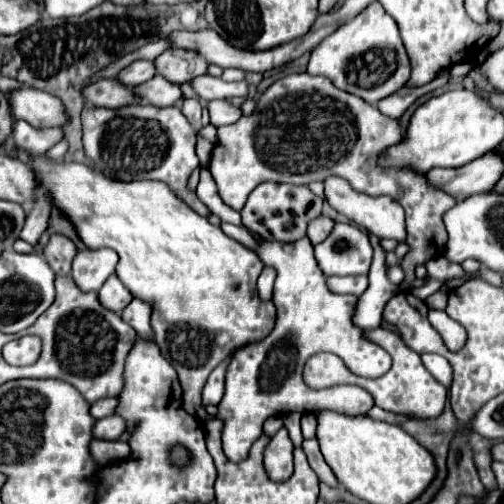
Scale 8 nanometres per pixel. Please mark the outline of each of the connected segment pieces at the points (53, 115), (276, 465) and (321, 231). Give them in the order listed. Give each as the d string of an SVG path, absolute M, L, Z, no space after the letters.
M23 85L11 91L7 99L11 105L11 115L15 119L25 119L35 127L63 127L67 123L61 101L45 91Z
M281 427L263 451L263 467L273 481L287 481L293 473L293 443L285 427Z
M319 215L317 219L313 219L313 221L309 223L307 235L309 235L311 243L317 245L317 243L321 243L323 239L327 239L327 235L333 231L333 227L335 227L335 221L333 221L333 219Z

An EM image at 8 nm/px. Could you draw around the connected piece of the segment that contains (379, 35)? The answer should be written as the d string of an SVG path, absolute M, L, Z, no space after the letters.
M375 1L361 15L341 25L311 51L307 73L323 75L331 79L335 87L375 105L407 85L411 77L411 65L407 53L403 51L395 19L387 15L379 1Z

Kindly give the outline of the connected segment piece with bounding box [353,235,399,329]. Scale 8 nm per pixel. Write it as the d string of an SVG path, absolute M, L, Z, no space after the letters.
M369 235L371 243L373 243L373 263L369 269L369 287L365 289L365 293L359 297L359 303L355 307L355 325L361 329L373 329L373 327L381 327L381 319L383 319L383 307L387 305L387 301L391 299L391 295L395 295L399 291L397 285L393 285L387 279L385 273L385 251L379 247L379 237Z

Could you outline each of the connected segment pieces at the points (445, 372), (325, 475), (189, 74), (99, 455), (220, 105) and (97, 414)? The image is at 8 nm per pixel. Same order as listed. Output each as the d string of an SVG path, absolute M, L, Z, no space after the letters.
M423 353L423 355L421 355L421 361L423 361L423 365L427 367L427 371L429 371L439 383L443 383L445 387L451 385L451 365L449 365L441 355Z
M307 439L307 441L303 441L301 447L303 447L303 451L305 451L305 455L307 455L313 471L319 475L319 479L323 483L335 487L337 485L337 479L335 479L335 475L331 475L331 469L327 467L327 463L325 463L321 451L319 451L319 443L315 439Z
M173 47L163 55L159 55L155 59L155 65L157 65L157 73L163 75L165 79L171 79L171 83L191 81L199 75L205 75L209 67L209 63L197 51L179 49L179 47Z
M93 439L91 441L91 455L97 463L109 465L109 463L115 463L115 461L123 459L123 455L129 455L129 443L127 441Z
M213 99L209 105L209 115L211 115L211 123L217 127L217 125L229 125L229 123L235 123L239 121L239 117L243 115L241 113L241 107L235 107L231 105L227 99Z
M105 397L105 399L99 399L99 401L95 401L95 403L91 405L91 415L93 415L95 419L109 417L109 415L115 413L117 405L119 405L119 399L117 399L117 397Z

